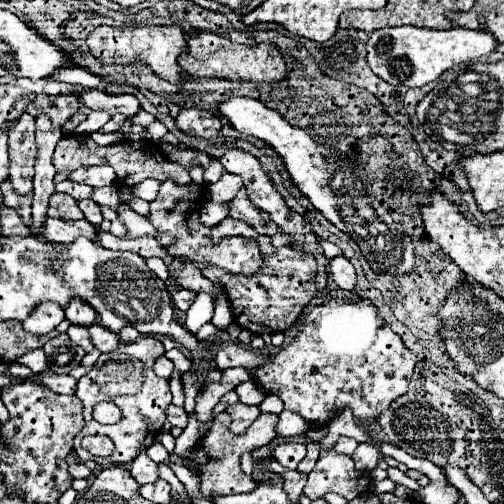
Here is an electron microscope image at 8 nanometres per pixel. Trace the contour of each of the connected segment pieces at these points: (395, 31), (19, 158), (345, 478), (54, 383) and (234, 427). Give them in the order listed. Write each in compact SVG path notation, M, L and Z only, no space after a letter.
M397 26L397 28L379 28L371 32L367 40L367 64L381 80L393 86L417 88L437 80L445 70L479 60L489 56L495 50L497 42L491 34L479 30L451 28L451 30L427 30L415 26Z
M25 112L21 114L21 118L11 128L11 134L9 134L9 160L11 160L9 180L15 186L17 194L33 192L35 156L37 156L35 118Z
M321 450L315 468L307 476L303 492L311 501L330 492L351 500L367 492L369 484L369 476L355 468L351 456L343 456L335 450Z
M51 370L43 372L39 382L43 386L47 386L49 390L53 390L55 394L75 394L75 390L77 390L77 380L73 376L57 376Z
M241 402L231 404L227 408L227 412L233 418L231 428L229 428L233 434L243 434L255 422L255 418L261 414L261 410L257 406L247 406L247 404L241 404Z

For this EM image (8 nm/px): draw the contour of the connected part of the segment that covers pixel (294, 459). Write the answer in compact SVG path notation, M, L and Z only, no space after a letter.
M289 442L289 444L279 444L275 450L273 450L273 456L275 460L289 468L289 470L295 470L297 464L305 458L305 444L299 444L299 442Z

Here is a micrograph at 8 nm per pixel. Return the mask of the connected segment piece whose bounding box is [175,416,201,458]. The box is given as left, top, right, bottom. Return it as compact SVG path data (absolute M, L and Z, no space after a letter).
M191 416L189 418L189 424L187 424L187 428L183 430L183 434L177 438L177 446L175 446L175 454L177 456L187 456L187 454L191 454L189 450L191 448L195 448L197 446L197 442L199 442L201 438L199 438L199 424L195 422L195 416Z

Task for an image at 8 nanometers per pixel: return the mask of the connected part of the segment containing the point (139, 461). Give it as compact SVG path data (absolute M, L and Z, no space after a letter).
M141 452L133 462L131 462L131 470L133 478L139 482L139 484L151 484L159 478L157 474L157 464L147 456L147 452Z

